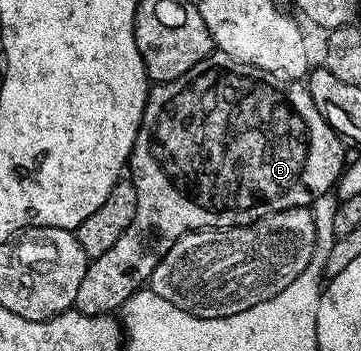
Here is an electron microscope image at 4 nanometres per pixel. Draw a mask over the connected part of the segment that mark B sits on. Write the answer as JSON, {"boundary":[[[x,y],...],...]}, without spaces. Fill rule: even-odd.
{"boundary":[[[213,52],[205,60],[201,60],[201,64],[189,68],[189,72],[185,72],[185,76],[177,76],[177,80],[172,82],[152,85],[147,95],[145,112],[139,125],[137,140],[133,144],[129,163],[129,174],[137,188],[137,216],[133,216],[133,224],[129,224],[129,228],[123,233],[121,240],[117,240],[117,244],[113,244],[113,248],[109,248],[109,252],[105,252],[105,256],[88,261],[85,276],[80,278],[77,284],[74,309],[89,316],[114,315],[116,312],[122,311],[127,301],[150,279],[167,249],[183,234],[191,234],[195,230],[221,230],[228,226],[247,226],[250,222],[269,216],[273,212],[281,212],[298,206],[310,207],[316,198],[332,193],[336,189],[339,178],[345,169],[343,146],[345,147],[344,139],[335,133],[335,129],[324,120],[321,112],[317,112],[317,104],[313,104],[306,85],[295,80],[284,80],[267,74],[264,70],[246,66],[218,52]]]}

